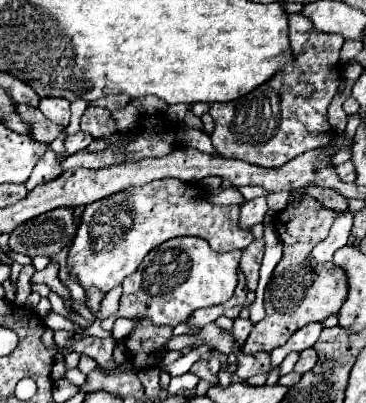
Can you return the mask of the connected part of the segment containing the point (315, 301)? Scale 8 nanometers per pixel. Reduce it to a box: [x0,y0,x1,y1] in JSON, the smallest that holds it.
[242,195,346,355]

